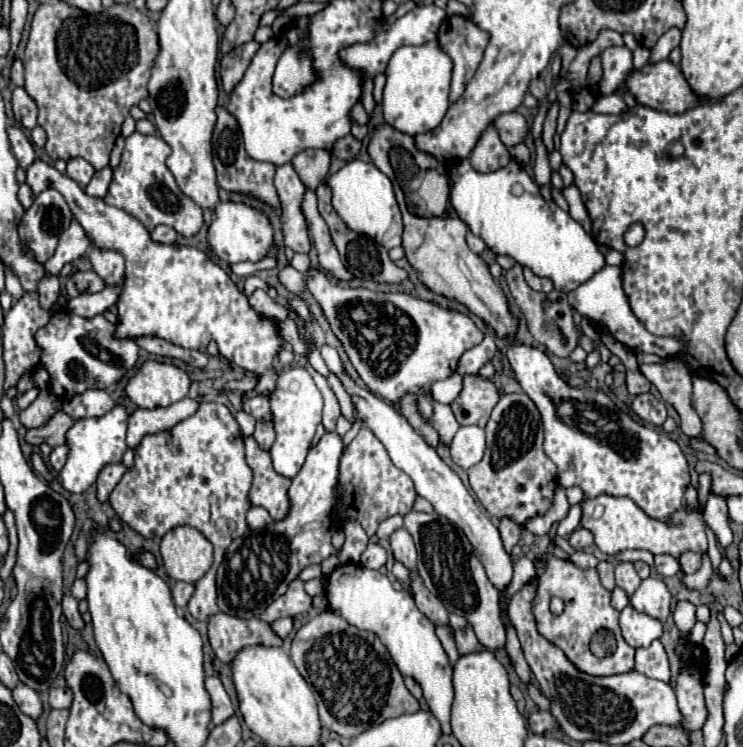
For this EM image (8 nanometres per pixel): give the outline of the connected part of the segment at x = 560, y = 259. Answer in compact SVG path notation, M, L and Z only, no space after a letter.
M464 159L448 169L448 177L450 177L450 203L456 209L458 217L470 227L470 231L478 235L496 255L508 255L516 259L516 263L520 263L522 267L532 269L534 275L550 279L554 283L554 289L570 293L606 265L604 255L598 249L598 243L582 229L580 223L576 223L554 201L546 201L540 195L540 187L514 159L506 167L492 173L480 173L472 169L468 159Z

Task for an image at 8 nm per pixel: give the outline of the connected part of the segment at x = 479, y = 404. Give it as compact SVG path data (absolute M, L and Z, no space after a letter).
M464 375L464 385L460 395L450 403L454 417L460 425L480 425L488 423L492 409L500 401L500 393L490 379L480 375Z

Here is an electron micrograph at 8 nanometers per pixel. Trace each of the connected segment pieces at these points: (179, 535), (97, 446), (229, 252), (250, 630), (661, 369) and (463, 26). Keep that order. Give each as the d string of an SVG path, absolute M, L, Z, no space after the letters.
M174 527L160 543L164 569L170 579L196 583L212 565L212 543L194 527Z
M116 405L102 417L88 417L76 419L74 425L66 433L66 447L68 447L68 461L64 463L62 471L58 473L60 483L70 493L84 493L98 477L100 469L108 463L122 461L126 445L126 419L128 413L122 405Z
M218 203L214 215L216 217L208 227L208 243L220 261L234 265L240 261L260 261L266 257L272 247L272 227L260 211L244 203Z
M216 613L208 619L208 639L216 657L230 663L234 655L248 645L282 645L282 639L272 633L270 625L260 619L240 619L226 613Z
M672 357L664 363L654 365L640 365L640 371L646 379L660 391L662 399L668 401L680 415L682 423L680 429L688 439L704 441L702 435L702 421L692 409L690 395L692 395L692 371L686 361Z
M452 15L442 21L438 43L440 49L454 61L452 89L449 94L450 103L454 103L462 95L462 85L472 79L482 61L484 47L488 45L488 33L478 29L470 19Z

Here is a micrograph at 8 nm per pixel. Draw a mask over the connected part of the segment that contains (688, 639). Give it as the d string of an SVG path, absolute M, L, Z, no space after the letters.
M696 623L694 629L686 637L680 635L680 639L674 645L674 653L678 655L678 661L680 661L680 673L678 673L678 679L676 679L674 693L678 697L678 709L680 709L682 717L684 717L682 729L686 729L686 731L702 729L704 721L708 719L708 707L706 707L706 701L704 701L704 677L708 675L708 665L704 663L706 651L702 647L704 631L706 631L706 625Z

